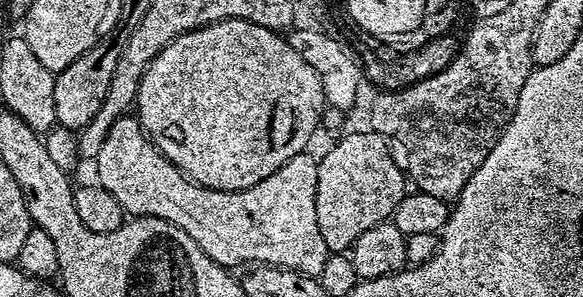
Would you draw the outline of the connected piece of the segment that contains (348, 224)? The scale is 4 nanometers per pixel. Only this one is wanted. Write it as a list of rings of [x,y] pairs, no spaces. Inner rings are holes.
[[[369,130],[361,133],[343,133],[322,152],[317,169],[317,229],[321,229],[321,241],[325,241],[328,252],[347,253],[365,229],[385,223],[397,209],[405,194],[405,176],[396,163],[390,142]]]

